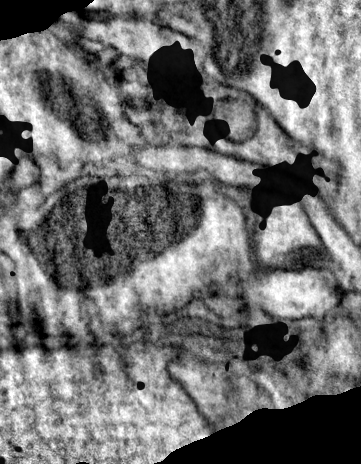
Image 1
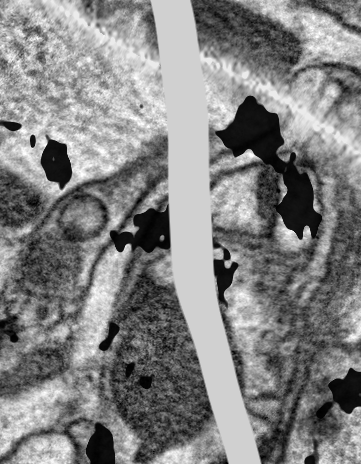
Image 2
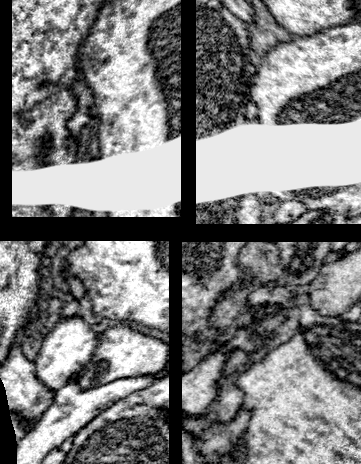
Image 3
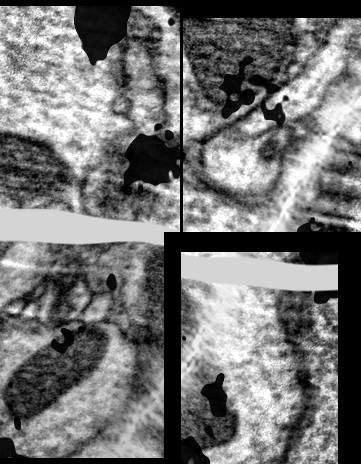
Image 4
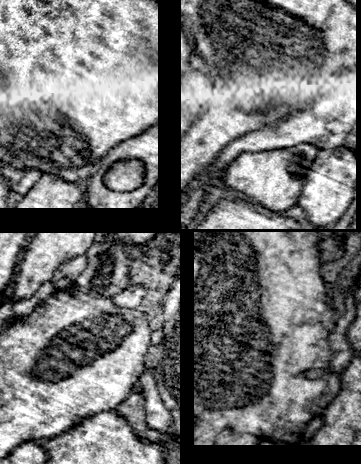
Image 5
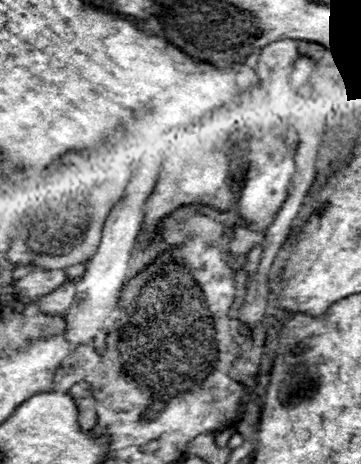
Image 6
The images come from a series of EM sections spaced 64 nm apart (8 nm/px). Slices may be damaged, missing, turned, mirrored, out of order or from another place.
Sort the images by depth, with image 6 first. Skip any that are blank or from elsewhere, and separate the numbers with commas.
6, 2, 1, 5, 3, 4

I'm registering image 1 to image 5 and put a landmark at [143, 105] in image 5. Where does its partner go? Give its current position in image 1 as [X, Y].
[299, 115]

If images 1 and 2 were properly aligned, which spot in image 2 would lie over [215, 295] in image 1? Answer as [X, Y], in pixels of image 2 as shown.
[289, 278]

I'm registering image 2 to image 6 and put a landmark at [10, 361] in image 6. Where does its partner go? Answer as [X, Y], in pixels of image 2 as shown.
[8, 398]

